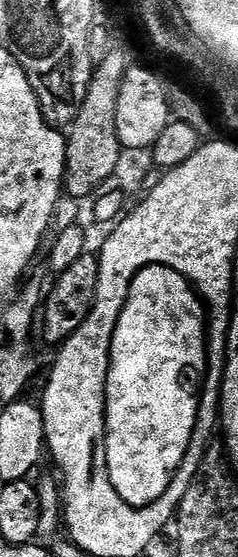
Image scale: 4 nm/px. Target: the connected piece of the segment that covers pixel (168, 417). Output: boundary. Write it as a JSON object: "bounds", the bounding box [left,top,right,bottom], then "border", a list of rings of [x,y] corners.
{"bounds":[101,266,208,508],"border":[[[146,266],[135,273],[111,341],[105,384],[107,433],[101,443],[102,457],[107,457],[105,476],[125,504],[136,508],[153,504],[165,496],[177,468],[181,468],[199,419],[203,374],[208,373],[208,341],[205,303],[185,276],[168,266]]]}

